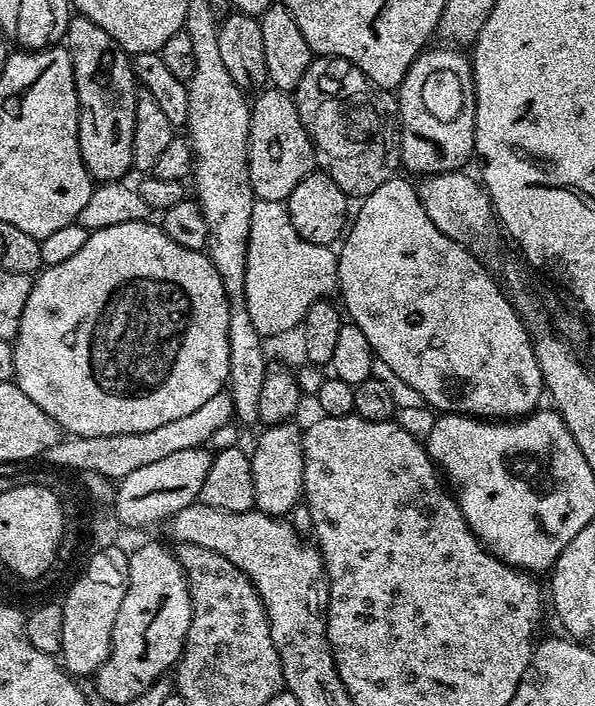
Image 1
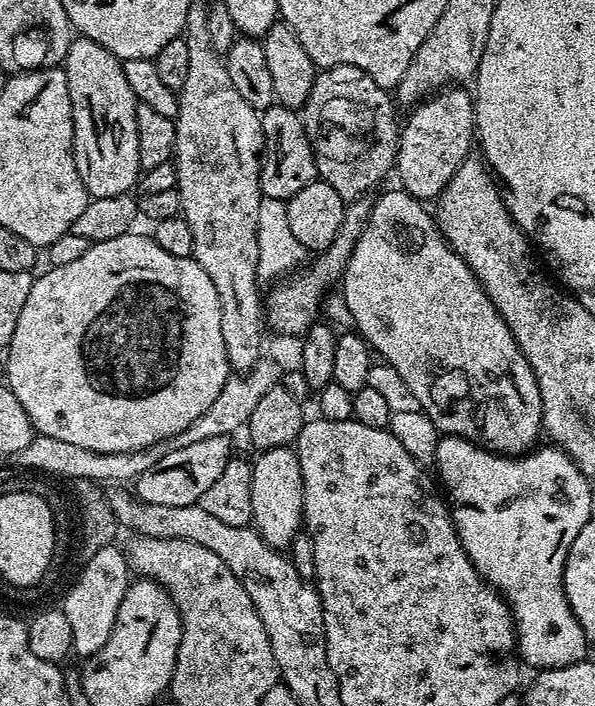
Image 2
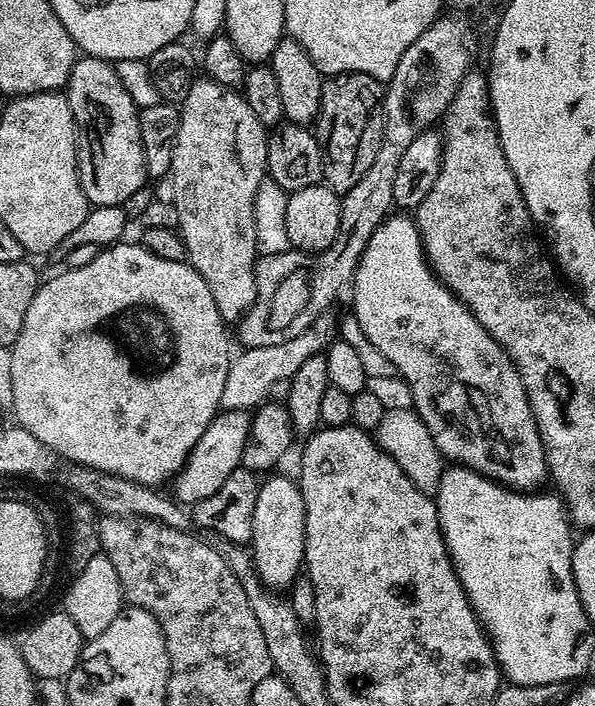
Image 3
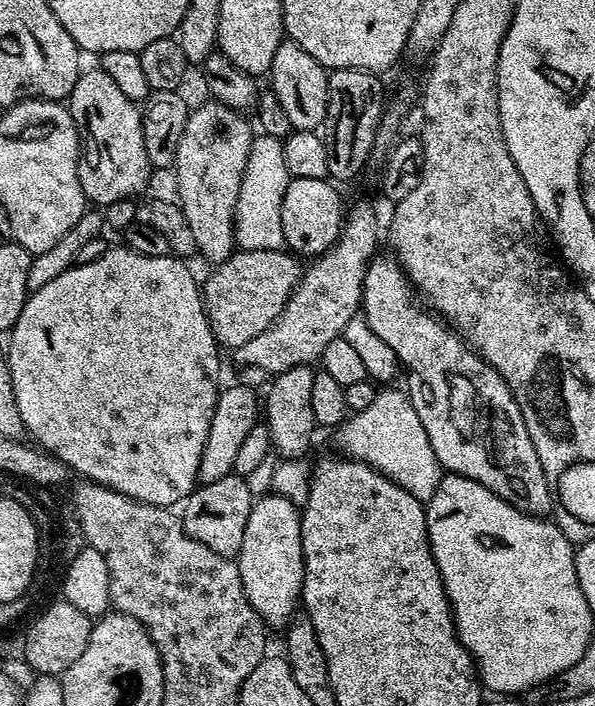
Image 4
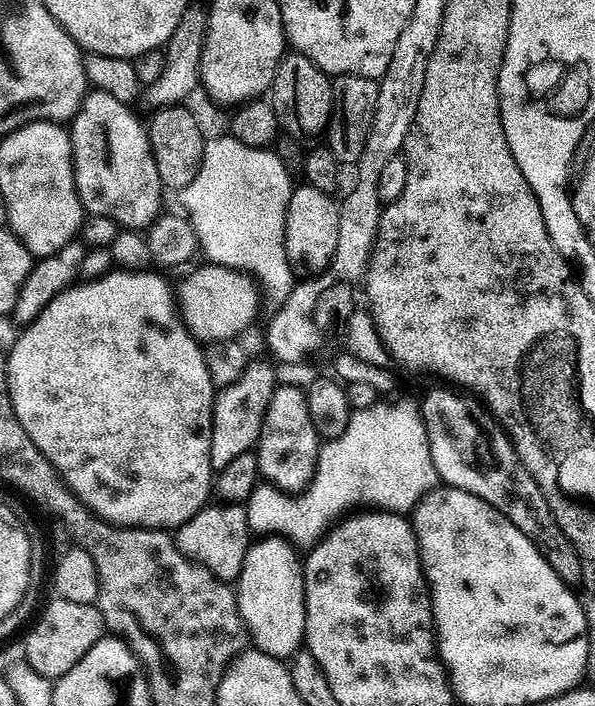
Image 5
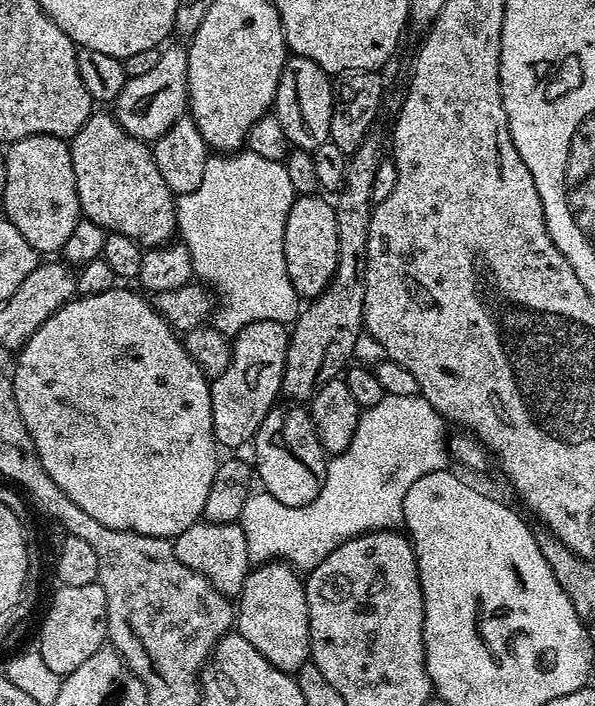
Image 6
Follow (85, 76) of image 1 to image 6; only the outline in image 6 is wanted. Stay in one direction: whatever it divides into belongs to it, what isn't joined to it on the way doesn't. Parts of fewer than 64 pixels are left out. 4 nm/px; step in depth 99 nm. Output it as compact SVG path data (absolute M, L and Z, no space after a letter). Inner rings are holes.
M97 111L70 140L81 213L108 232L126 234L144 248L159 248L177 231L176 202L170 186L158 174L151 147L131 136L115 115L104 112Z

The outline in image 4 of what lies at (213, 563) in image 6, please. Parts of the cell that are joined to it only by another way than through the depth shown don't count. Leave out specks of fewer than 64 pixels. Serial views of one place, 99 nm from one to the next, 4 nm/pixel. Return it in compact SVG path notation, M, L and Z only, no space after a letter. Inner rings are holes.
M235 474L226 478L218 478L218 482L200 484L196 491L183 501L182 519L184 532L190 534L202 546L210 546L218 554L235 558L240 554L242 534L246 534L246 518L250 518L250 510L254 503L254 495L248 489L249 481Z

